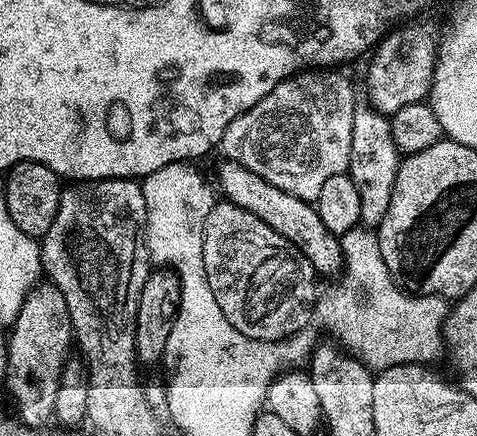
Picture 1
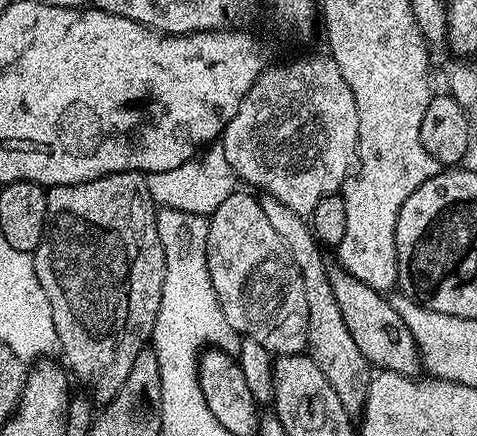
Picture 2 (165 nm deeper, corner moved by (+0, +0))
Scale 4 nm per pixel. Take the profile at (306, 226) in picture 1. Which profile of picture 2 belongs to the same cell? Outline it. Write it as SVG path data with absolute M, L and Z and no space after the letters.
M339 266L329 267L328 278L334 298L338 301L338 310L342 310L342 322L346 322L346 330L350 330L354 343L358 350L362 350L369 365L376 370L416 376L422 368L420 351L414 334L410 334L406 322L402 322L398 310L394 310L391 299L385 298L364 282L358 282L358 278Z

